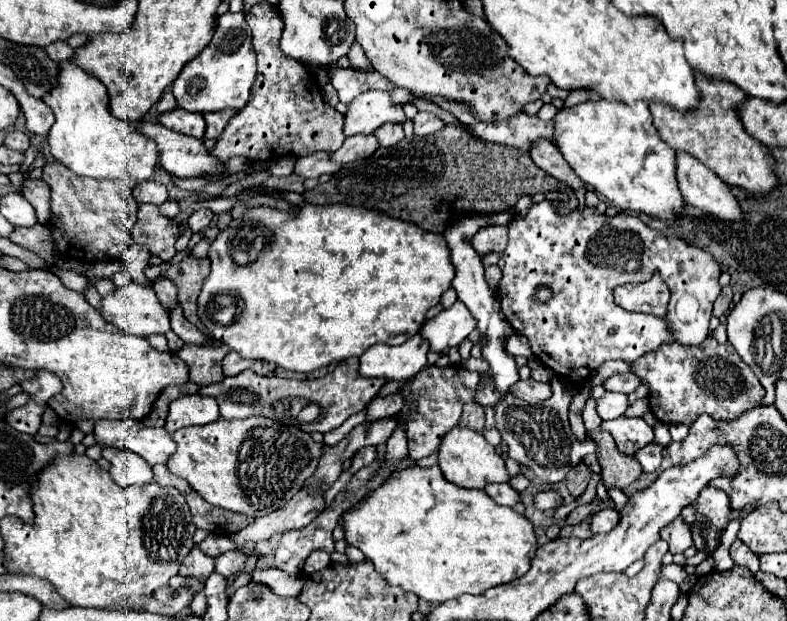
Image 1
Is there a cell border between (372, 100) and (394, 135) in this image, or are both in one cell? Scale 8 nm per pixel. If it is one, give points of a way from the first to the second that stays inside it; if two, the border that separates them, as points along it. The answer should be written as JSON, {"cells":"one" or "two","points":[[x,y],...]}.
{"cells":"two","points":[[374,134],[374,132],[379,127],[382,127],[385,123],[402,124]]}

